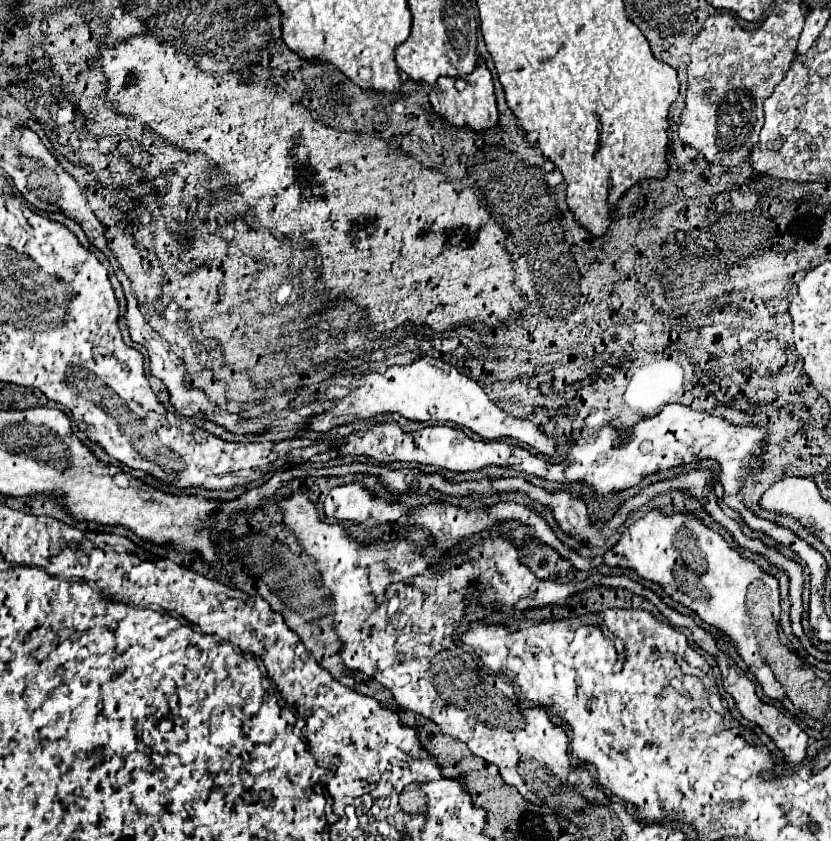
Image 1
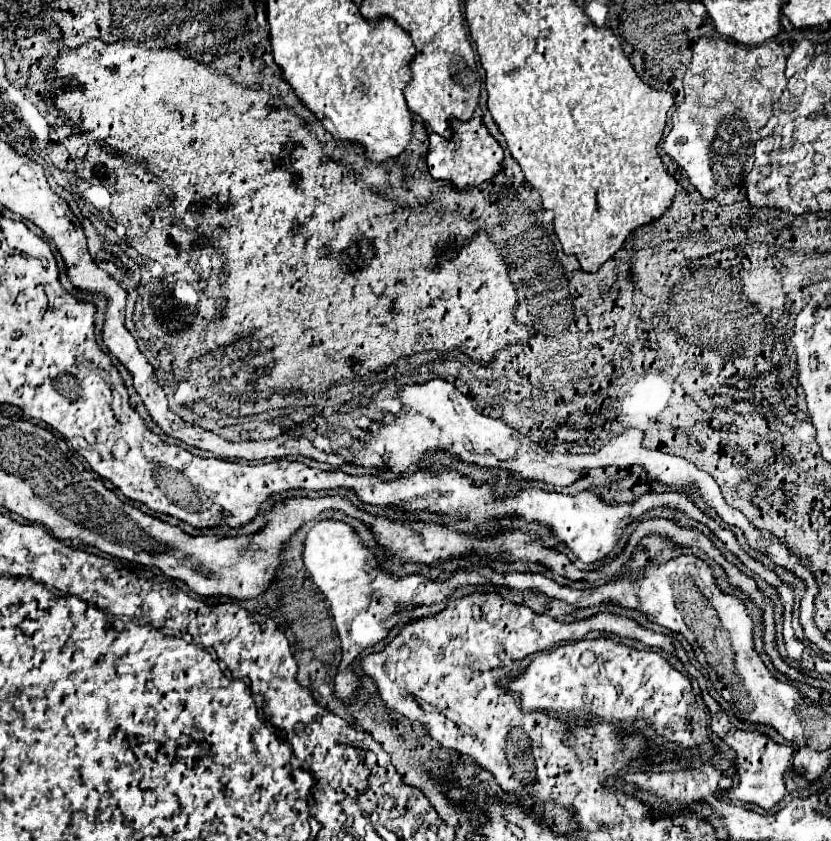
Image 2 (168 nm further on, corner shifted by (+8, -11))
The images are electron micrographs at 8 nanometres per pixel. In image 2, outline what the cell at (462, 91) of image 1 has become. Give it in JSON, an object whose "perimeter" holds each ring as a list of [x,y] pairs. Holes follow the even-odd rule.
{"perimeter":[[[473,118],[469,122],[451,122],[453,138],[445,140],[437,134],[429,134],[429,152],[427,152],[427,166],[429,174],[435,180],[447,180],[457,190],[469,190],[485,180],[491,180],[501,172],[503,162],[503,148],[497,140],[487,132],[481,118]]]}

